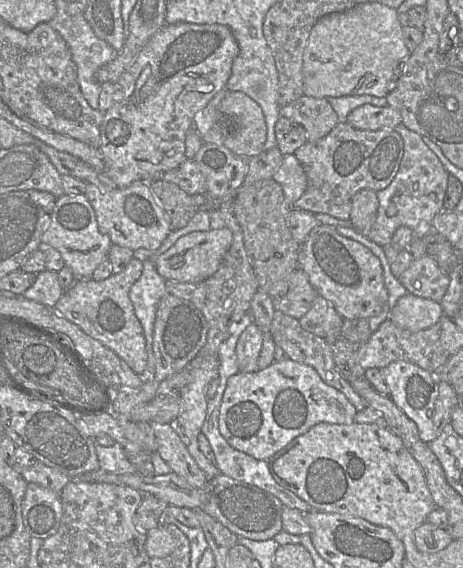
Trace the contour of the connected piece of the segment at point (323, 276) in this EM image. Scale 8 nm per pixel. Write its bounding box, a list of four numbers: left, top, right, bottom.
[297,224,388,319]

